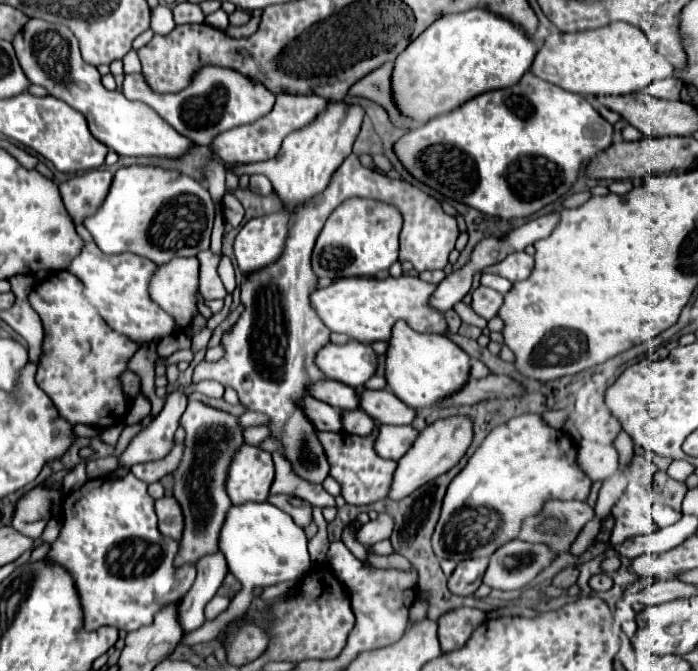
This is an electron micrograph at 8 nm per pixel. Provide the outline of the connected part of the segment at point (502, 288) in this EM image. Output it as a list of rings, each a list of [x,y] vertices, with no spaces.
[[[482,274],[482,286],[490,286],[490,288],[498,290],[500,294],[506,294],[512,288],[512,282],[498,274]]]

